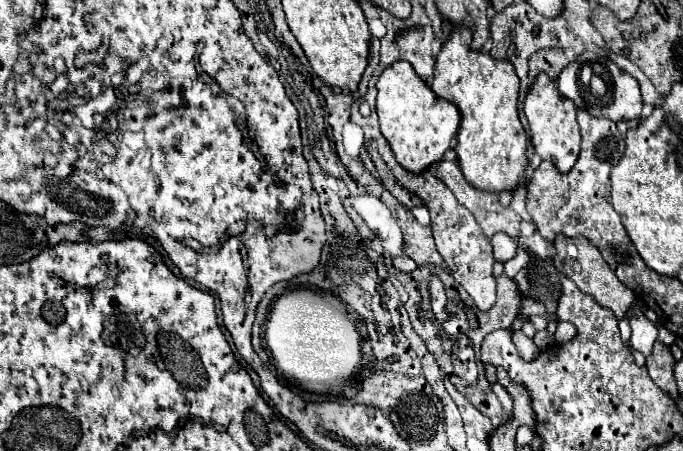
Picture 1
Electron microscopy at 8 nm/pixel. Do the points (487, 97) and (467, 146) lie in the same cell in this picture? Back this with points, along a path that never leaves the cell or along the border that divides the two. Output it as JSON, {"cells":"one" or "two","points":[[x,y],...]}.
{"cells":"one","points":[[482,135]]}

